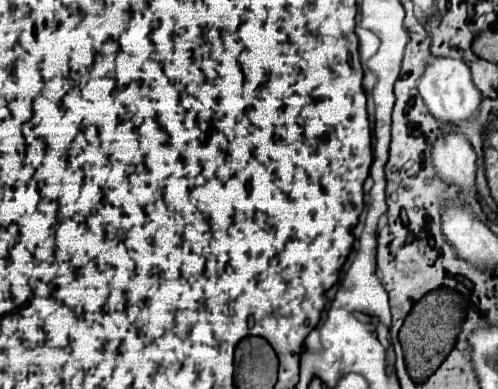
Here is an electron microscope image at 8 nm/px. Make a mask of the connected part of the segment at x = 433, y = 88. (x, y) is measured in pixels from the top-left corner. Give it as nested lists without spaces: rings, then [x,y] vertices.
[[[432,57],[420,83],[418,83],[418,91],[426,103],[426,107],[430,109],[430,113],[448,125],[460,125],[464,121],[474,119],[474,115],[478,113],[478,107],[482,103],[482,93],[474,87],[472,83],[472,75],[470,75],[470,67],[466,67],[466,63],[458,61],[458,59],[448,59],[448,57]]]

